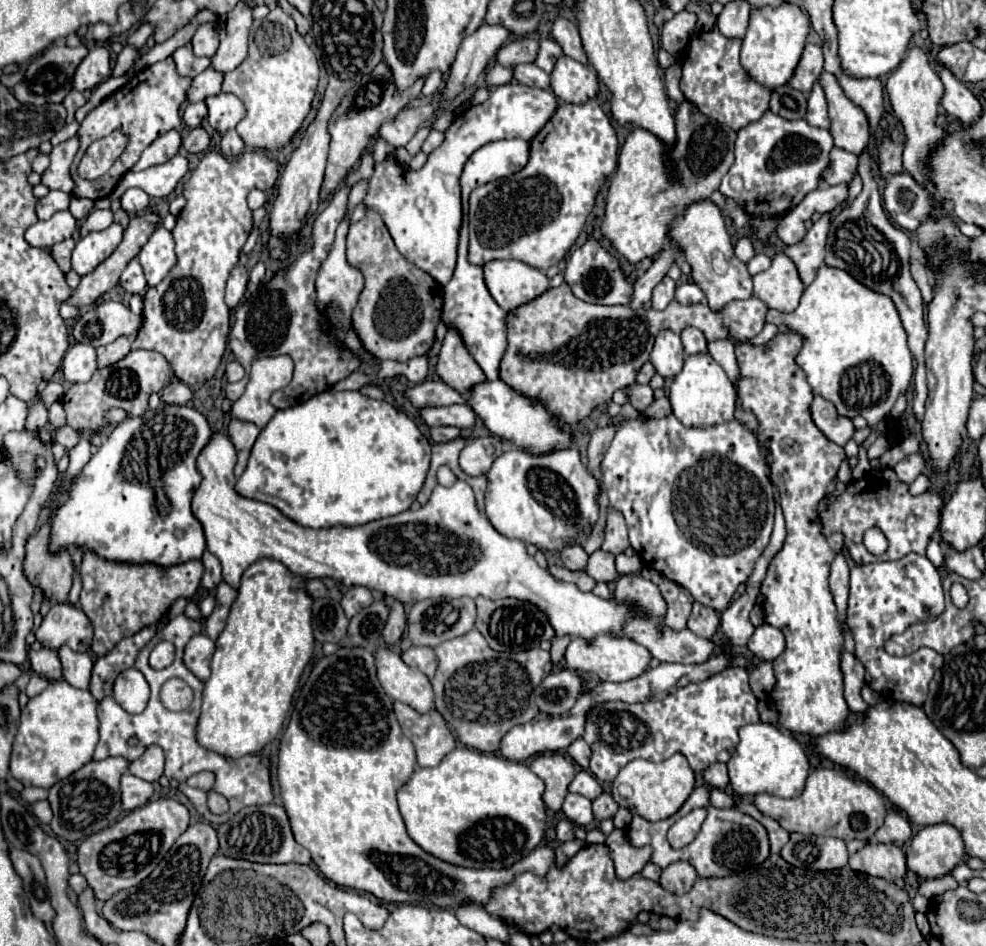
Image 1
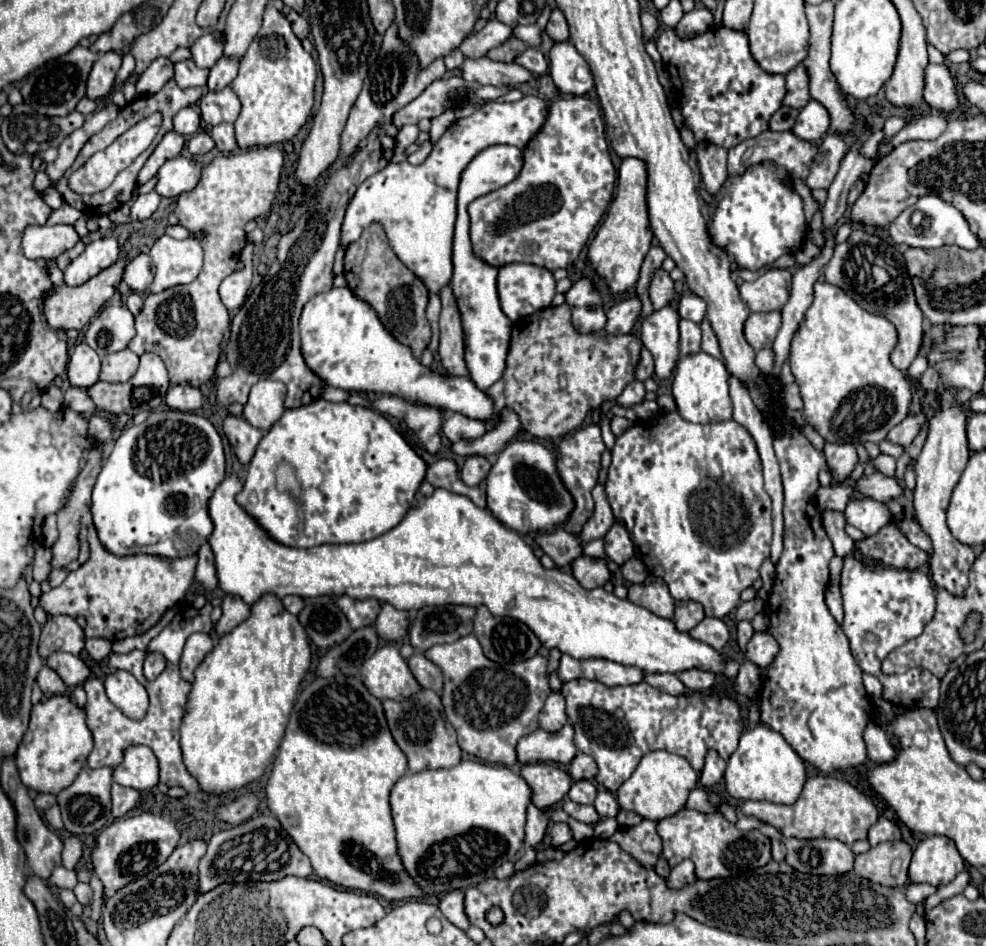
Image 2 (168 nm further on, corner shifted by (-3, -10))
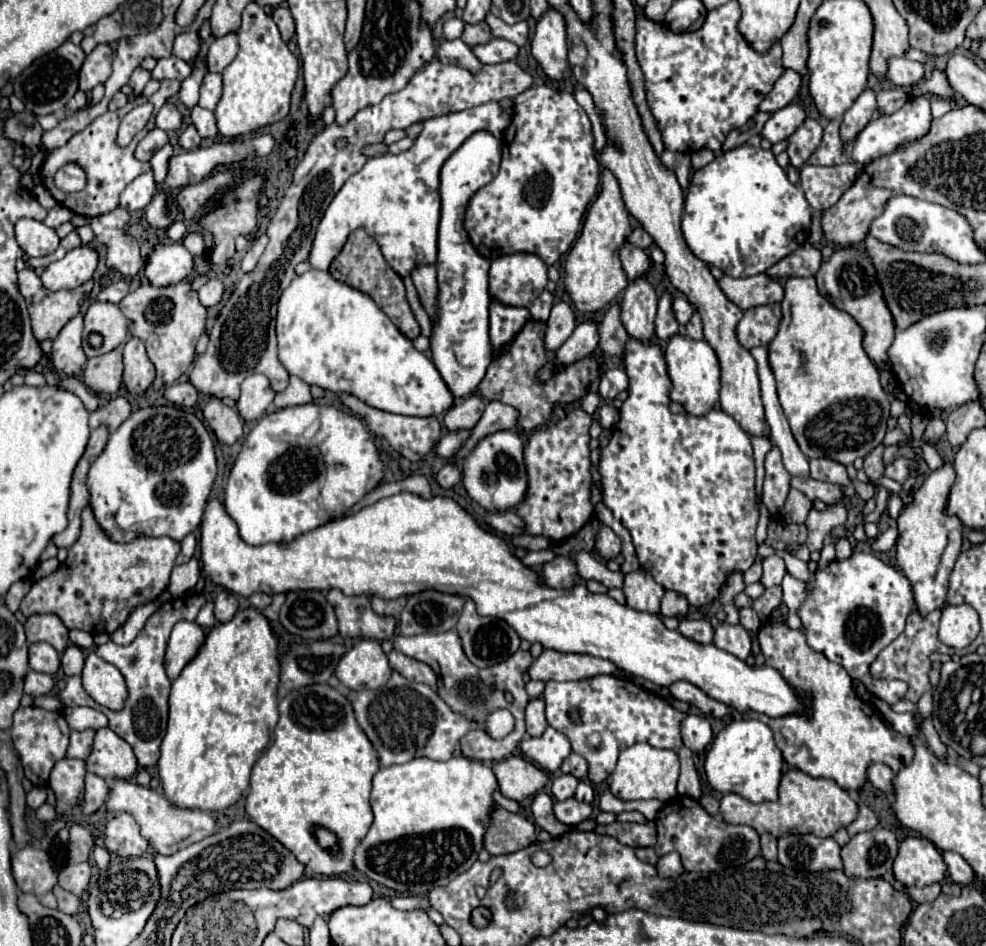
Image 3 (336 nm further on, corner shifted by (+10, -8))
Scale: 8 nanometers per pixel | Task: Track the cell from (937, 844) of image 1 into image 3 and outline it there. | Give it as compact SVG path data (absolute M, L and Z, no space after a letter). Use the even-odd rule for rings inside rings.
M909 836L899 844L899 854L893 862L895 878L903 886L929 886L941 882L947 866L935 844L921 836Z

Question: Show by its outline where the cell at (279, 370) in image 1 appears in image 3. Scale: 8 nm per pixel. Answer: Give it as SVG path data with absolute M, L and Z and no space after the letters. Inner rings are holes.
M251 374L241 384L241 398L237 400L239 414L243 416L243 420L259 420L273 402L273 398L275 392L271 390L267 376Z

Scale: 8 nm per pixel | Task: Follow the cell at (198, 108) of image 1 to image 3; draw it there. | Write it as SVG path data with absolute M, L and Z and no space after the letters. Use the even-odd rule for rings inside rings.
M167 102L167 104L157 112L155 124L157 124L157 128L171 132L171 130L177 130L177 128L181 126L181 120L183 120L183 116L181 116L181 112L177 110L177 106L171 104L171 102Z

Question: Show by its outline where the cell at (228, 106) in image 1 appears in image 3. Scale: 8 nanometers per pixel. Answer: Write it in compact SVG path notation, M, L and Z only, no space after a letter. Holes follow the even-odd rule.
M209 72L209 74L203 78L203 84L201 84L199 106L201 106L201 108L207 108L207 110L213 110L213 108L217 106L219 98L221 98L221 74Z

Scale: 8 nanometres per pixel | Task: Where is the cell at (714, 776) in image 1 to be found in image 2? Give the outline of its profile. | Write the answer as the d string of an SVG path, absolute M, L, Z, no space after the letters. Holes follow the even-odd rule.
M708 752L706 764L700 772L700 786L714 788L724 778L724 770L726 770L726 762L716 752Z

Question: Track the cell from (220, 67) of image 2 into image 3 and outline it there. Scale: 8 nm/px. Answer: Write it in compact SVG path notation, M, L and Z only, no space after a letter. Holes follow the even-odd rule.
M229 32L223 38L211 40L209 50L207 50L209 72L221 72L227 64L233 62L237 50L239 50L239 44L237 44L237 34L235 32Z

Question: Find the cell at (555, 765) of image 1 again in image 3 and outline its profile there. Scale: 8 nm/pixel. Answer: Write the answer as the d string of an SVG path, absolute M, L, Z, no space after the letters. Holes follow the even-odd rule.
M509 756L493 764L493 774L497 778L497 790L515 802L537 794L547 784L547 774L523 756Z

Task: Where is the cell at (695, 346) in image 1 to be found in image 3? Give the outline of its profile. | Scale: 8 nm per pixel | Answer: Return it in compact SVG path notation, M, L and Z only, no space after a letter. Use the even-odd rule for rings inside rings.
M663 292L659 296L659 306L657 306L657 318L655 318L655 334L659 340L669 340L673 334L679 332L679 324L673 316L671 310L671 294Z

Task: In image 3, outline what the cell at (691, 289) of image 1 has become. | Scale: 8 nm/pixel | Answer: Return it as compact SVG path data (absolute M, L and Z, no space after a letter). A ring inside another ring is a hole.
M675 298L675 300L673 300L673 314L675 314L677 322L679 322L681 326L685 326L685 324L689 322L691 314L693 314L693 306L691 306L685 298Z

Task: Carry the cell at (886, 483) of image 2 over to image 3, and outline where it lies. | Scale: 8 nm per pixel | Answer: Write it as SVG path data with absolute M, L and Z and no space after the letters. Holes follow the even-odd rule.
M791 478L791 488L797 488L799 492L807 494L811 500L821 500L821 502L835 502L841 498L841 488L835 484L819 482L813 478Z

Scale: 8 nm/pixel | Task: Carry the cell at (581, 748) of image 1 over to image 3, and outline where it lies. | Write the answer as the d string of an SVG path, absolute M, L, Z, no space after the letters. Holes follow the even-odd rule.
M571 752L571 754L563 760L563 764L561 764L561 772L573 774L575 778L585 780L585 778L587 778L587 760L585 760L583 756Z

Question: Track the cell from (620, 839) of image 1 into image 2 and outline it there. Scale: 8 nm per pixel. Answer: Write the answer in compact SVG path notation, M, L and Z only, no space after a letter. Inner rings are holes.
M642 820L632 828L618 828L610 840L620 844L620 848L634 856L644 868L654 868L662 852L662 844L656 834L656 822L650 820Z

